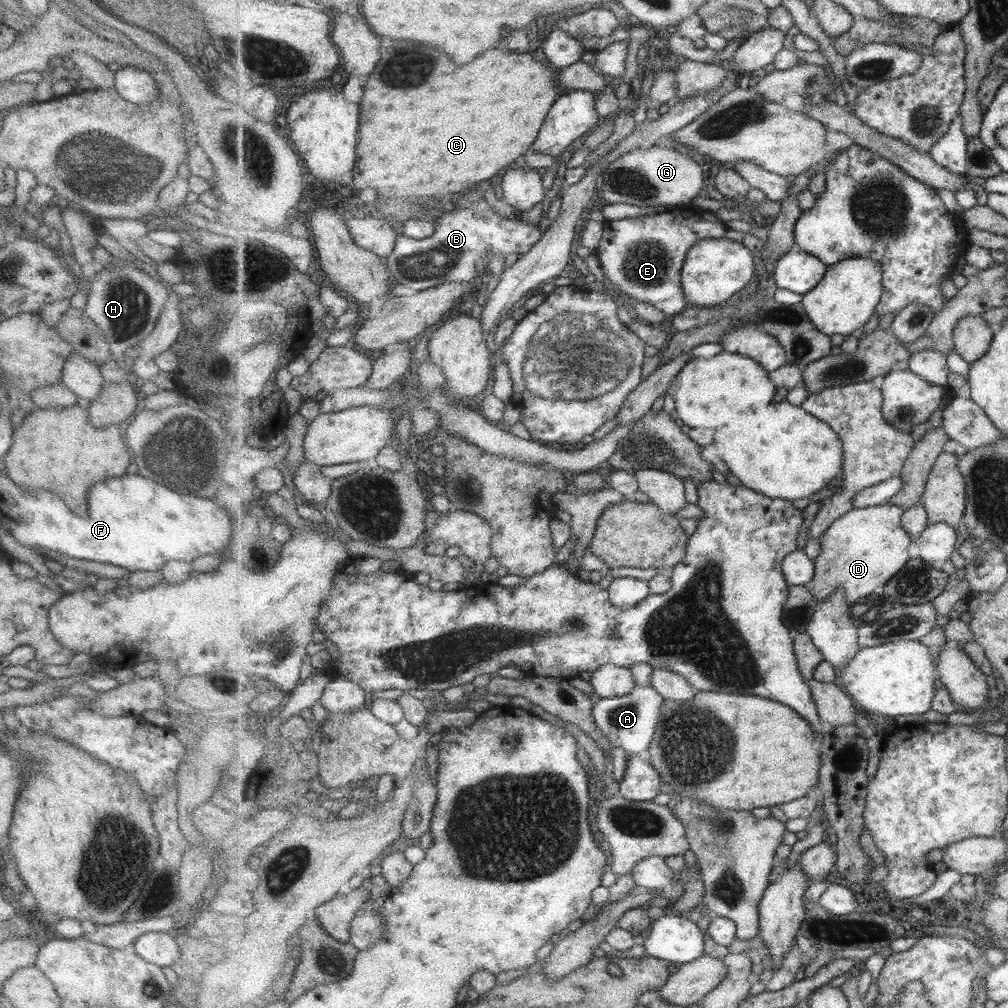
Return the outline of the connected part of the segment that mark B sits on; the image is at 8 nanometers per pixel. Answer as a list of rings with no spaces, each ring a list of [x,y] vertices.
[[[465,192],[461,194],[453,210],[446,212],[435,221],[435,231],[427,238],[415,239],[399,233],[395,250],[387,257],[387,266],[390,274],[403,287],[413,289],[416,292],[442,286],[446,283],[459,282],[471,283],[478,280],[479,276],[487,270],[487,264],[495,256],[507,256],[507,254],[520,255],[529,252],[543,237],[539,226],[529,226],[519,218],[503,218],[489,206],[483,194],[479,192]]]

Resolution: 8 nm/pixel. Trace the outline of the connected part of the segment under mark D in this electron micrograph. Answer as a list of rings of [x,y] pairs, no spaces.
[[[890,503],[867,508],[850,510],[847,514],[840,516],[829,530],[820,538],[822,553],[816,562],[816,580],[809,586],[818,604],[828,599],[828,596],[835,591],[843,591],[851,604],[851,618],[853,624],[860,629],[867,623],[873,622],[877,616],[891,610],[897,602],[883,595],[883,588],[894,578],[898,572],[910,561],[909,548],[914,540],[906,528],[902,525],[902,518],[905,512],[902,506]]]

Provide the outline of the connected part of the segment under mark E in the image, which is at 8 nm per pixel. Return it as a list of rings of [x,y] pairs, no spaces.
[[[692,208],[691,214],[685,212],[664,212],[652,216],[639,216],[625,220],[604,222],[604,235],[595,252],[607,279],[617,285],[619,291],[638,302],[646,302],[662,310],[667,316],[685,311],[690,302],[682,286],[682,272],[688,252],[695,243],[703,239],[720,239],[727,234],[728,226],[721,222],[713,212]]]

